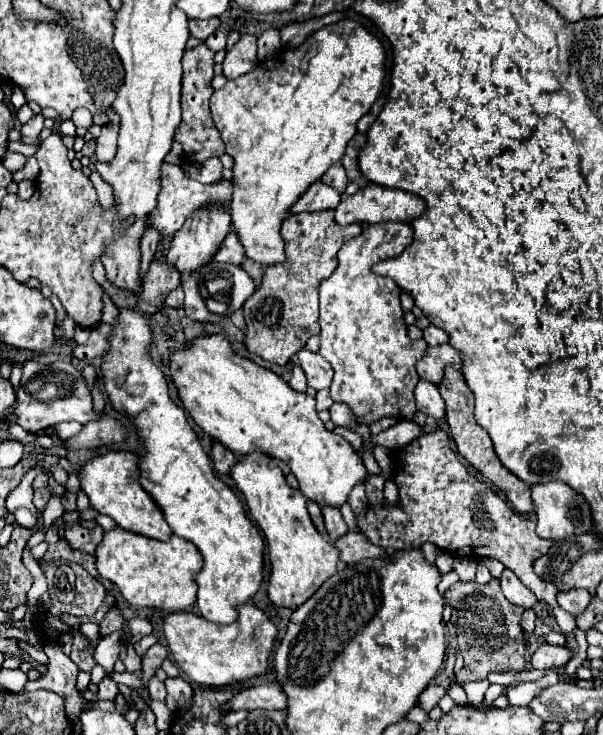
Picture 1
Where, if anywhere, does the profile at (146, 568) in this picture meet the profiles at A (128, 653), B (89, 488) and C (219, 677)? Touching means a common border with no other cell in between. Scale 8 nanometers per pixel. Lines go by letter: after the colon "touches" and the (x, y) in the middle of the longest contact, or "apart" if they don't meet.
A: apart
B: touches (144, 535)
C: touches (181, 610)

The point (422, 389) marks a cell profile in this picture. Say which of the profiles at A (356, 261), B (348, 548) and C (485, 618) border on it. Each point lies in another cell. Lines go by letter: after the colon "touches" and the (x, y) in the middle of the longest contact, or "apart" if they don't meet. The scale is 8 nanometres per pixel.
A: touches (414, 395)
B: apart
C: apart

